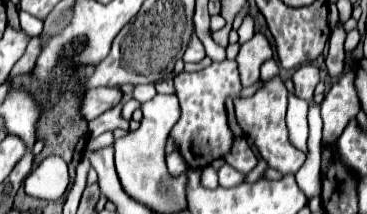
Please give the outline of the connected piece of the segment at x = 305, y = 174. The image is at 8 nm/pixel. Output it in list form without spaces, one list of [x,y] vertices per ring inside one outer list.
[[[315,100],[309,102],[309,152],[305,166],[295,174],[299,188],[307,198],[321,196],[321,116],[319,104]]]

